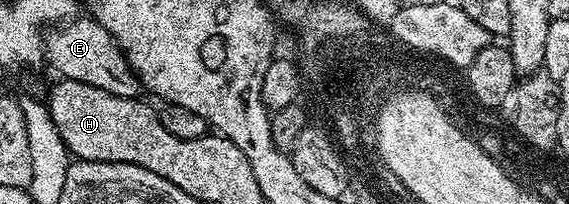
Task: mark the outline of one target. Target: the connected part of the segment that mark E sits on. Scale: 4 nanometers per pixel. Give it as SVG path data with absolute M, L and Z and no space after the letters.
M80 16L75 20L65 21L59 28L61 30L47 35L46 62L57 70L60 78L78 80L82 84L114 92L114 96L134 98L141 93L140 80L121 52L114 36L110 36L110 32L106 32L106 28L102 28L91 16Z

